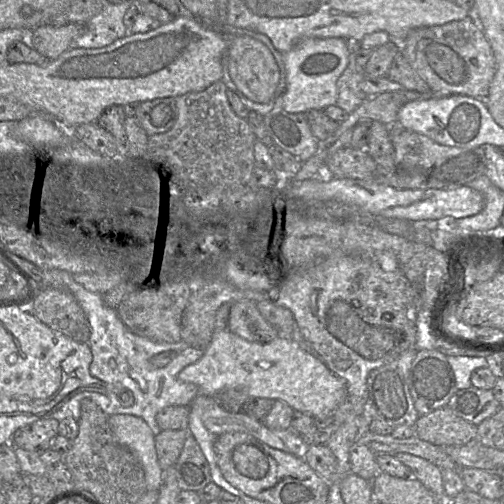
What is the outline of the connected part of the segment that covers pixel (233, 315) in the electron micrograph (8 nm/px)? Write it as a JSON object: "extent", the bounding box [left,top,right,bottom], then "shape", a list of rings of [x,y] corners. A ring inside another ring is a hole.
{"extent":[227,301,278,343],"shape":[[[238,301],[232,304],[227,329],[249,342],[269,343],[278,337],[278,330],[262,317],[256,304],[250,301]]]}

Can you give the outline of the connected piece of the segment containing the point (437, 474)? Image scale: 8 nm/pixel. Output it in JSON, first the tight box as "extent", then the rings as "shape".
{"extent":[394,453,447,501],"shape":[[[398,453],[394,456],[410,469],[411,477],[419,480],[429,491],[442,501],[447,501],[441,468],[412,454]]]}

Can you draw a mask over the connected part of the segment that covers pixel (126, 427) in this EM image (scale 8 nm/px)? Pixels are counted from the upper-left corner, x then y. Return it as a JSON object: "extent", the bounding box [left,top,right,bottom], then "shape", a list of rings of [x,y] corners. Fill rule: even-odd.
{"extent":[108,414,163,490],"shape":[[[113,414],[108,417],[109,428],[115,439],[139,460],[146,483],[146,490],[159,490],[163,483],[156,448],[155,435],[140,417],[130,414]]]}

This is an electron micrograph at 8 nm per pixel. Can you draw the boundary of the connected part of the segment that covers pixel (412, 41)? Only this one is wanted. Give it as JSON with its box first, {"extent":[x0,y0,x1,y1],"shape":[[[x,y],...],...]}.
{"extent":[399,16,496,99],"shape":[[[467,16],[462,20],[451,21],[443,25],[413,29],[399,43],[400,53],[428,84],[429,91],[434,95],[464,95],[477,99],[486,99],[496,72],[496,60],[488,39],[474,18]]]}

